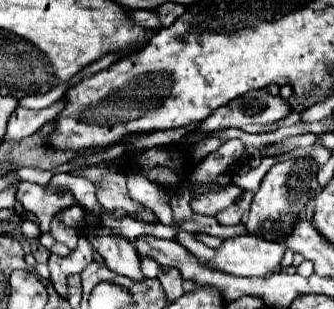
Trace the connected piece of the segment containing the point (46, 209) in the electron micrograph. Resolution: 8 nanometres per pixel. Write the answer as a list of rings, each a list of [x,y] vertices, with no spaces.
[[[19,183],[17,199],[23,203],[25,211],[31,211],[39,219],[39,227],[43,233],[47,233],[51,219],[61,209],[79,205],[69,189],[63,187],[51,187],[51,185],[35,185],[35,183]]]

